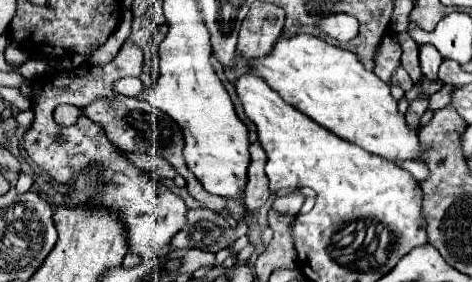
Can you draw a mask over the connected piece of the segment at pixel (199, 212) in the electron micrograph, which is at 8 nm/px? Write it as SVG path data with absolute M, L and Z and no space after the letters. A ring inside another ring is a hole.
M189 208L187 224L171 238L171 248L197 248L217 254L227 248L235 238L247 234L247 224L239 222L239 228L231 228L219 214L209 212L207 208Z

